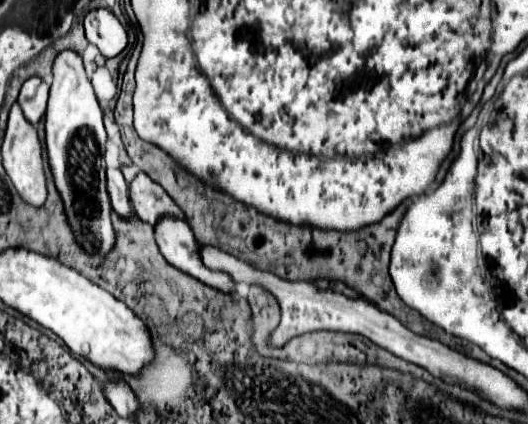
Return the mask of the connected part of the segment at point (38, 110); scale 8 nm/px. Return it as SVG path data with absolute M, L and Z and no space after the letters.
M31 77L23 83L21 93L19 93L19 103L25 117L33 125L37 125L39 119L45 115L47 97L49 97L49 85L41 77Z

